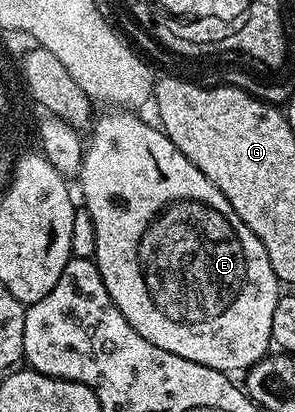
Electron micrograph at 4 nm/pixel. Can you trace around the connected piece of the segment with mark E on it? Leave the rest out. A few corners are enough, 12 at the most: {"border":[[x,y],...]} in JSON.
{"border":[[133,111],[92,122],[93,257],[155,347],[247,371],[279,282]]}

